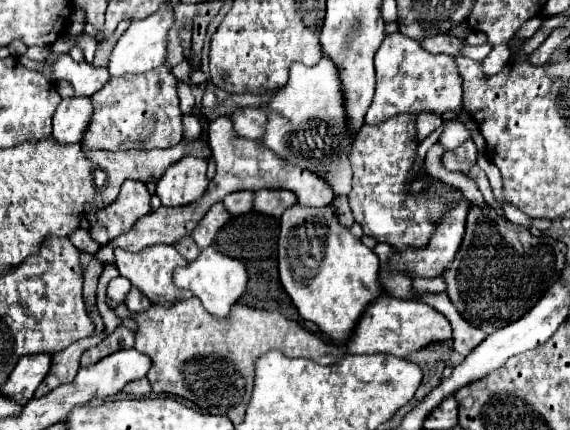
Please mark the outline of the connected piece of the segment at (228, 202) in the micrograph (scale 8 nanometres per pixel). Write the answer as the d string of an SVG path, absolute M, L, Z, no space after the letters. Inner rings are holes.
M244 190L244 192L234 192L234 194L228 194L222 204L226 206L226 210L232 214L232 216L240 216L240 214L246 214L252 210L252 198L254 194Z

